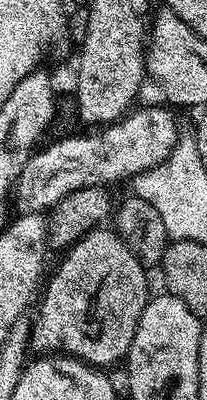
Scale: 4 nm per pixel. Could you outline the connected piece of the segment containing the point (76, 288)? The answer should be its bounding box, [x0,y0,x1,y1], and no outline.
[30,226,150,366]

